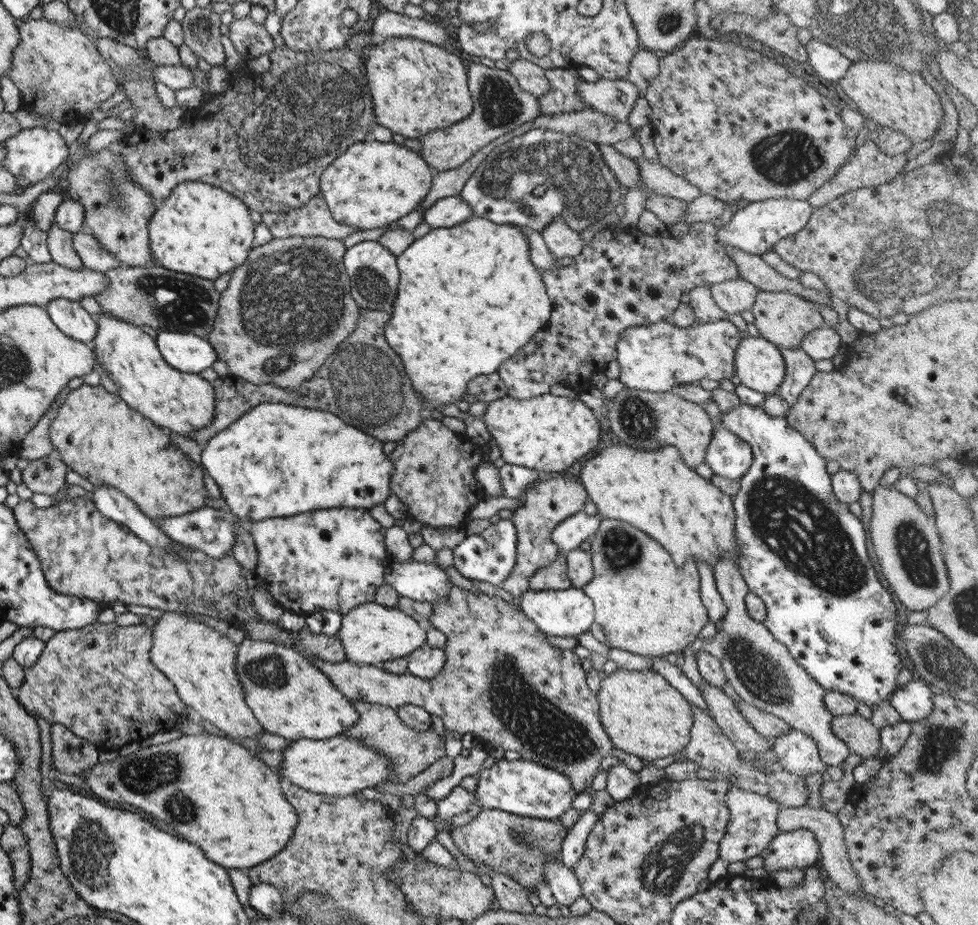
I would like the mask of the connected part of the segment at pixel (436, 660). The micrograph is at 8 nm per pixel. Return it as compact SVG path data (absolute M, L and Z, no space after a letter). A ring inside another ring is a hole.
M423 645L408 654L406 672L420 679L433 678L446 662L442 648L433 648Z

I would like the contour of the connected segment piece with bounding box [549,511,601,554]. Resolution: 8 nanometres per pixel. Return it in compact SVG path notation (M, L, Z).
M578 511L559 522L551 531L549 540L555 544L559 552L566 554L577 549L585 540L591 540L596 528L599 527L600 520L599 515L587 516L583 511Z

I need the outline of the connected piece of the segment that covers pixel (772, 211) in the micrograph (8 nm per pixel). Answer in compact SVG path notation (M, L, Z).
M778 198L750 202L742 209L734 209L729 222L721 225L719 229L716 228L716 243L723 248L735 247L749 254L761 256L771 251L778 240L803 228L812 209L809 203L795 199Z

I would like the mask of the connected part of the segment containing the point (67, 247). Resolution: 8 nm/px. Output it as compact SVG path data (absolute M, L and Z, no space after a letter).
M52 221L46 231L46 243L51 261L61 266L75 270L82 266L72 245L72 232L59 228L59 225Z

